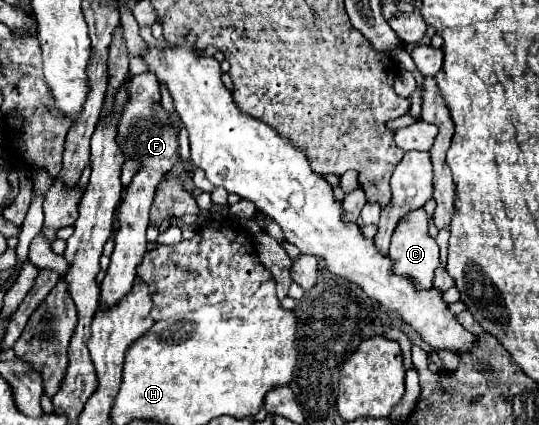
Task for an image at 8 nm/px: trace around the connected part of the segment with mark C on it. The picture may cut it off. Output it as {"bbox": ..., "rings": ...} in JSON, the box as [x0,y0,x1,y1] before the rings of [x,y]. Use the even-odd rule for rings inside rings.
{"bbox":[389,208,439,288],"rings":[[[423,208],[409,210],[403,216],[403,220],[399,220],[399,224],[393,232],[389,256],[395,260],[395,274],[413,278],[419,288],[431,288],[433,272],[439,266],[439,246],[437,246],[435,238],[429,234],[429,216]]]}

